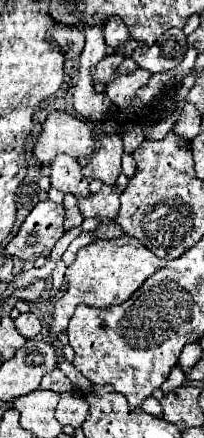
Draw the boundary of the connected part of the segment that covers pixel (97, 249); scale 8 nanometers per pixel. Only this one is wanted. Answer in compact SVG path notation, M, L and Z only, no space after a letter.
M119 236L113 240L97 240L89 246L83 246L77 252L75 262L65 272L65 282L69 284L67 290L61 290L61 298L55 302L51 334L59 334L67 330L67 324L75 312L77 304L87 304L95 308L105 308L113 304L123 304L141 284L155 274L159 268L167 264L165 258L157 258L149 248L145 248L133 236Z

